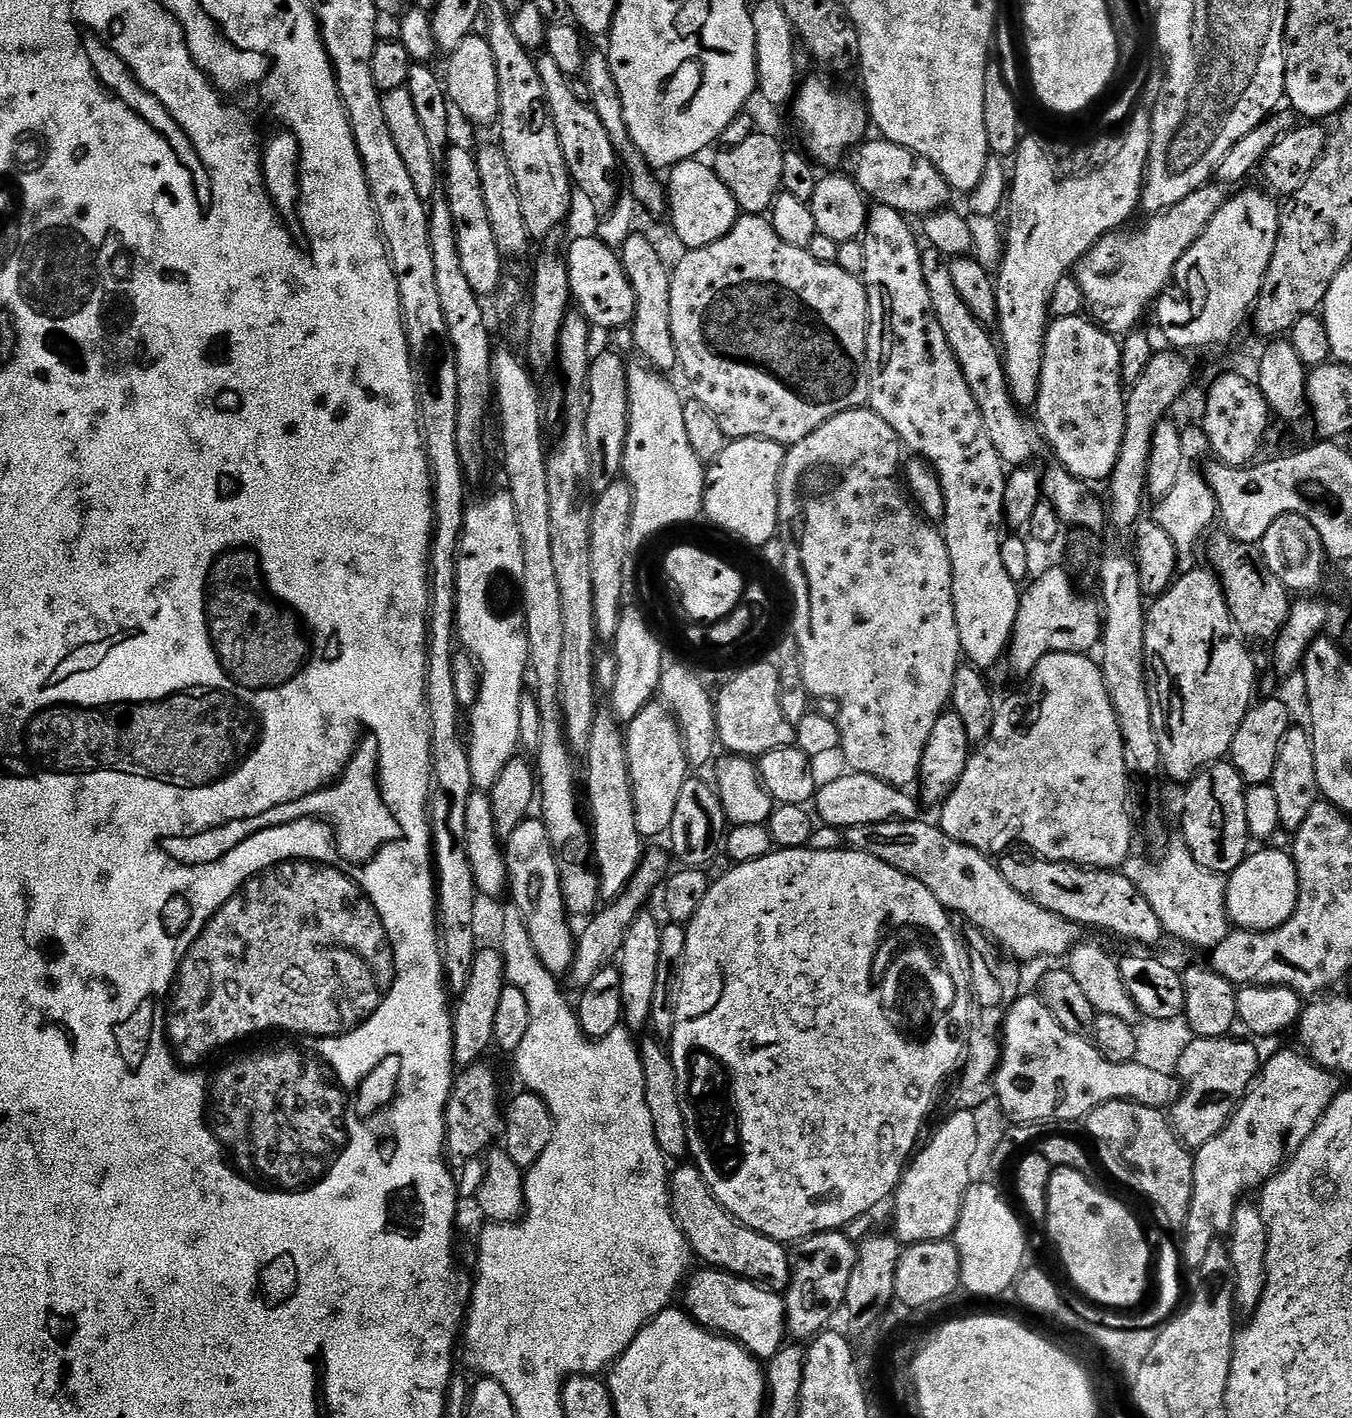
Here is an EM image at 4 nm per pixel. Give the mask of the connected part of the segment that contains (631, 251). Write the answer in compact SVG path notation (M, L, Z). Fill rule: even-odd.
M633 230L618 251L630 278L630 286L634 286L636 295L636 319L630 325L635 351L640 351L656 367L653 369L668 374L668 371L672 367L675 369L678 364L670 328L672 274L669 265L664 265L664 256L656 249L655 242L650 237L643 236L640 230Z

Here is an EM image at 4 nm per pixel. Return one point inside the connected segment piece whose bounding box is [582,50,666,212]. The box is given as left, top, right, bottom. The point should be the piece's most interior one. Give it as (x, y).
(650, 192)

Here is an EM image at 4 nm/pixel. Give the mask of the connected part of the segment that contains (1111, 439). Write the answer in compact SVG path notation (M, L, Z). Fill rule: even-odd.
M1078 315L1053 319L1048 325L1044 347L1035 419L1050 437L1050 446L1056 450L1059 463L1072 475L1085 482L1107 481L1118 466L1126 432L1128 401L1121 341L1091 319Z

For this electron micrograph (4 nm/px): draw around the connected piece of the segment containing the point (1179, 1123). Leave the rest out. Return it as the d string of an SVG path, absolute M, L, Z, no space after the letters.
M1218 1036L1196 1038L1182 1054L1178 1067L1182 1091L1177 1095L1176 1103L1171 1105L1170 1119L1176 1137L1189 1150L1206 1146L1210 1138L1227 1126L1229 1118L1235 1114L1240 1101L1260 1074L1262 1055L1259 1050L1244 1040L1232 1039Z

